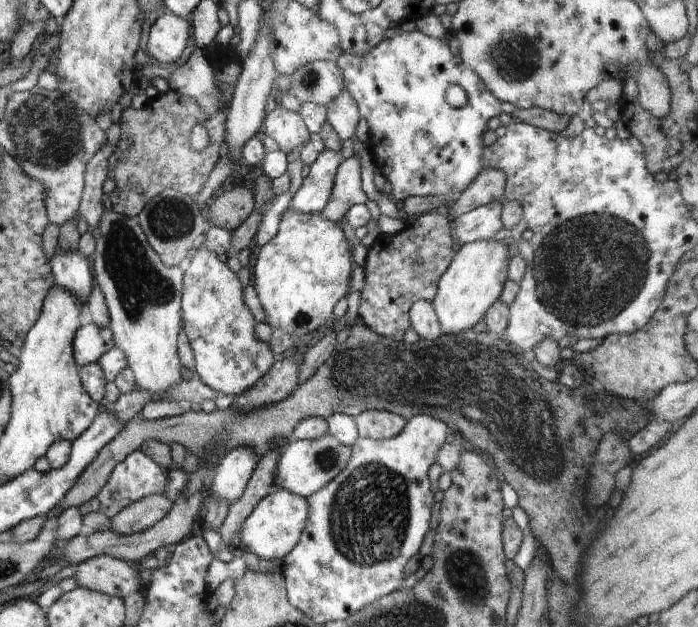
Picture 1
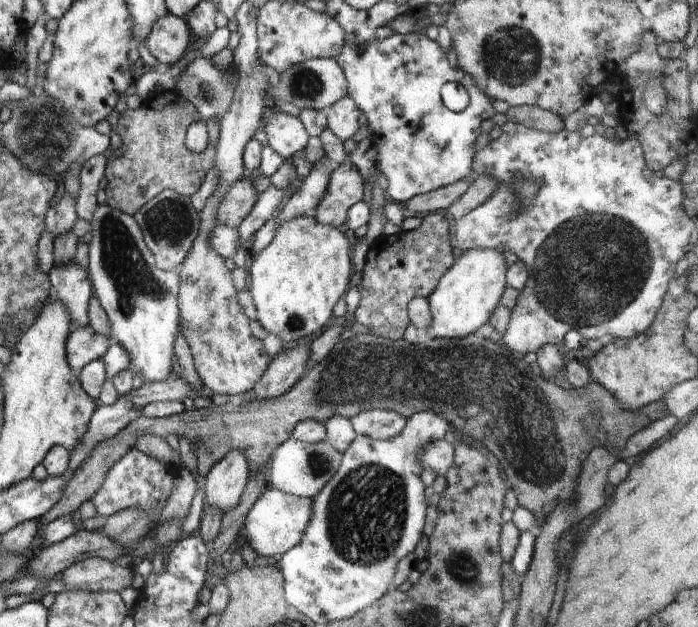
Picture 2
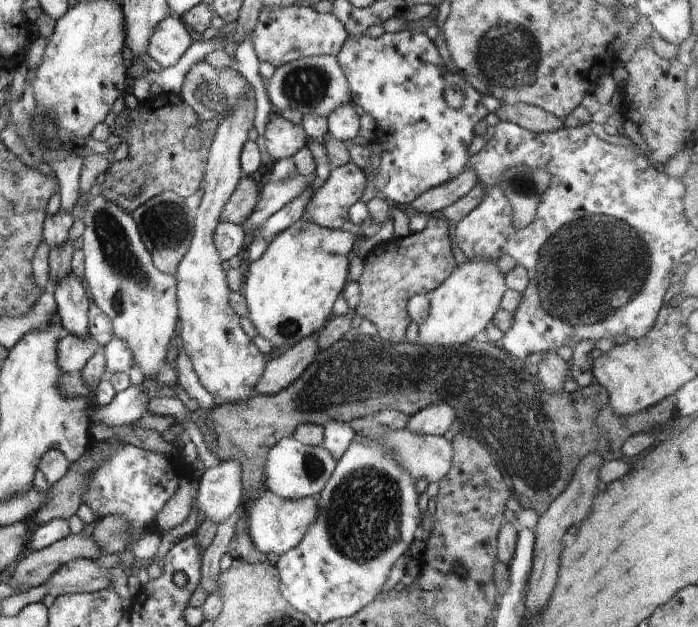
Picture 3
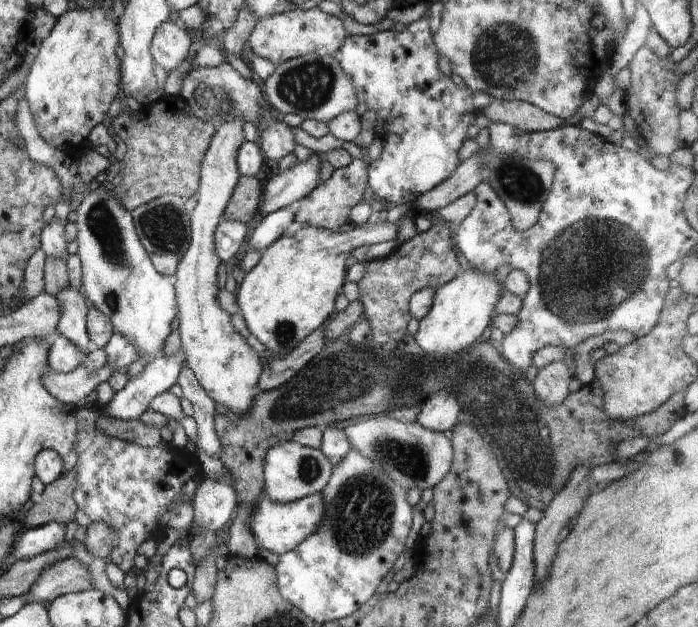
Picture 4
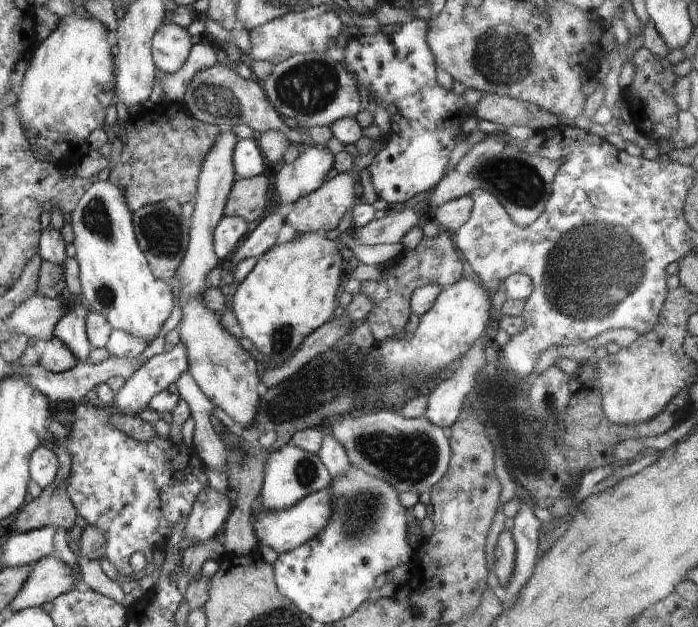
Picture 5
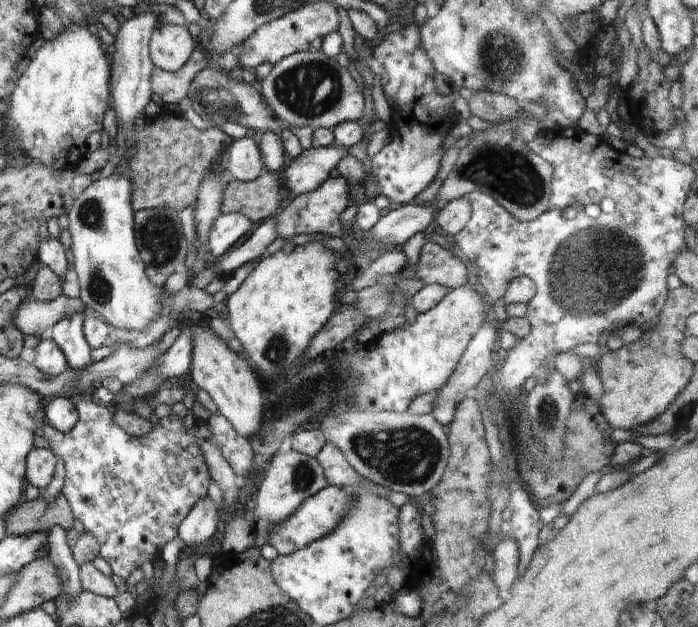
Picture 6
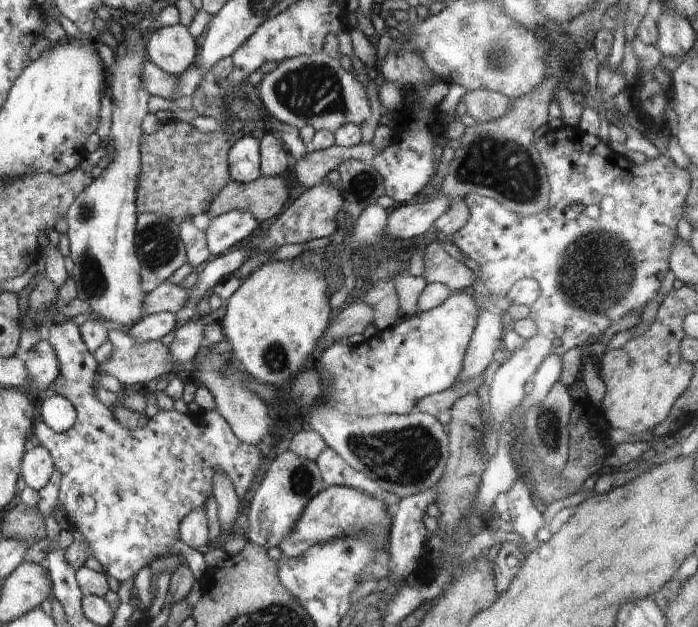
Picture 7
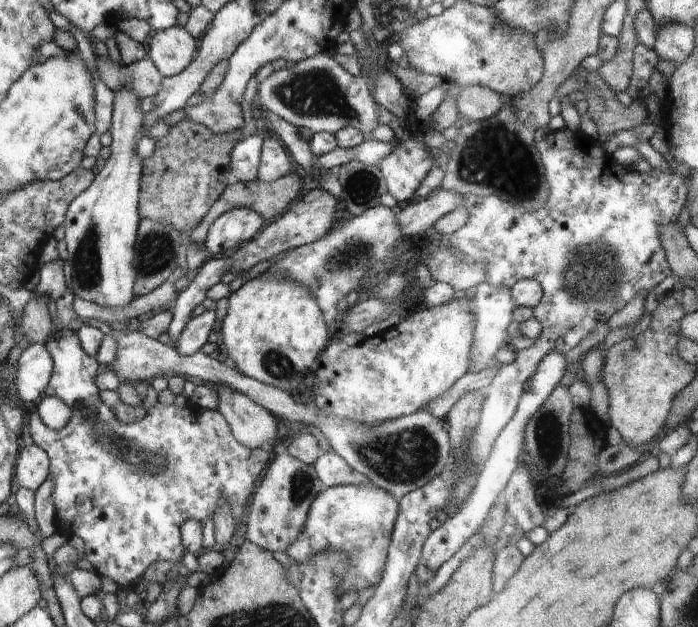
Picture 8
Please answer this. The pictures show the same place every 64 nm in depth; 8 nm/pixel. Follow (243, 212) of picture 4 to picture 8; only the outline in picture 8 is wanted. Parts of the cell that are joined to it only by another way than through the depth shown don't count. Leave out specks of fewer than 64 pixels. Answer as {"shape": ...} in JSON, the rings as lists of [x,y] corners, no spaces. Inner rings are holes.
{"shape":[[[301,171],[289,172],[287,175],[281,176],[276,180],[266,182],[256,178],[253,181],[242,182],[238,181],[235,184],[228,184],[222,194],[218,197],[218,200],[214,204],[210,205],[207,210],[206,216],[192,229],[191,239],[193,241],[200,241],[204,243],[207,239],[207,234],[210,225],[221,215],[229,210],[235,208],[249,208],[255,210],[264,220],[269,221],[270,218],[276,218],[280,216],[282,212],[290,206],[292,199],[298,194],[300,189],[300,174]]]}

